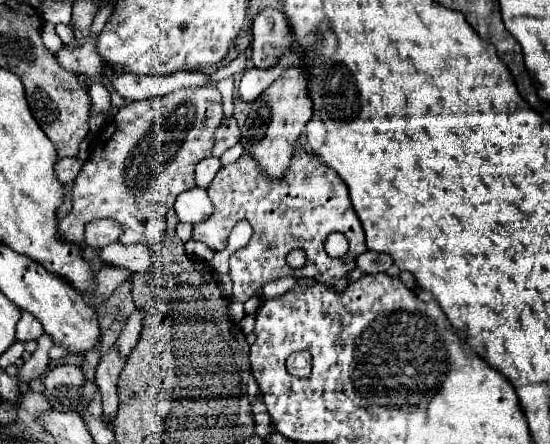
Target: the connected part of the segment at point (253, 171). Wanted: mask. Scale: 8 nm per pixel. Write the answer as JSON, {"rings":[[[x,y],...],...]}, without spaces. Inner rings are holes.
{"rings":[[[300,144],[294,146],[290,166],[288,166],[288,170],[282,178],[270,178],[258,166],[256,158],[252,158],[250,152],[244,152],[244,156],[238,158],[238,162],[234,162],[230,166],[222,166],[218,170],[212,184],[208,186],[208,196],[214,202],[216,212],[206,222],[194,226],[192,240],[204,242],[206,246],[210,246],[212,250],[218,252],[218,250],[226,248],[228,234],[232,232],[232,228],[240,220],[248,220],[254,228],[250,242],[230,256],[230,276],[232,276],[232,282],[234,282],[232,300],[234,302],[246,302],[250,296],[258,296],[268,282],[276,280],[278,276],[288,276],[288,274],[292,274],[292,276],[312,276],[316,282],[322,282],[326,286],[334,286],[334,290],[338,290],[338,294],[340,294],[348,286],[348,274],[350,274],[350,270],[356,268],[356,258],[368,250],[366,240],[364,240],[362,224],[360,224],[360,220],[358,220],[358,216],[352,208],[352,202],[350,202],[348,186],[338,178],[338,174],[332,168],[322,164],[316,156],[310,156]],[[332,232],[342,232],[346,236],[348,244],[350,244],[348,252],[342,258],[330,258],[324,252],[324,240]],[[296,248],[306,252],[306,264],[298,270],[294,270],[286,264],[286,256]]]}

